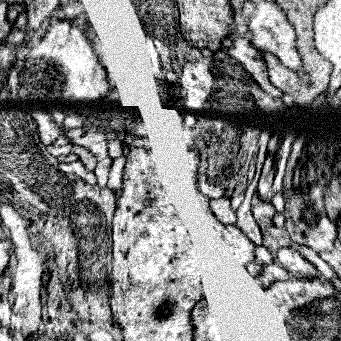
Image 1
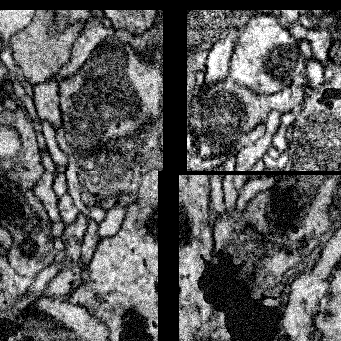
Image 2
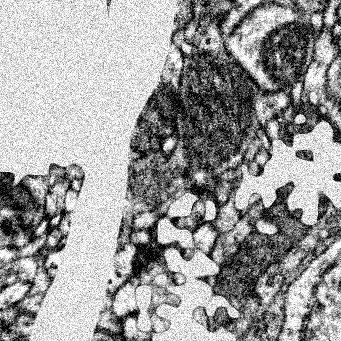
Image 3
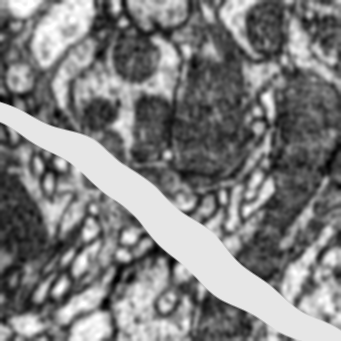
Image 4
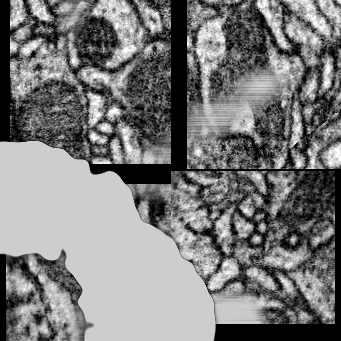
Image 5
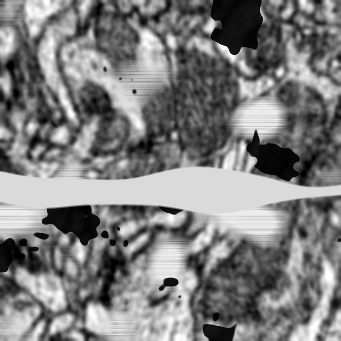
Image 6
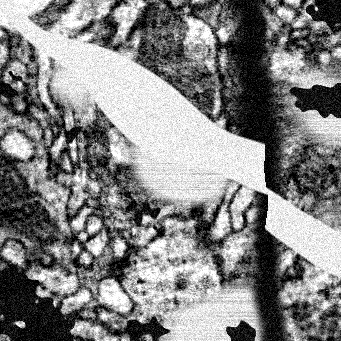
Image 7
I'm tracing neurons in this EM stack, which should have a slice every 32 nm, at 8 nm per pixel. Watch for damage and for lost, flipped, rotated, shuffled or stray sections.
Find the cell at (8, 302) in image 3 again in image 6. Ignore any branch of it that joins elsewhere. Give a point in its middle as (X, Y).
(56, 327)

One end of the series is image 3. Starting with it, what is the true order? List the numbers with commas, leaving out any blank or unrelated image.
3, 4, 6, 7, 5, 1, 2

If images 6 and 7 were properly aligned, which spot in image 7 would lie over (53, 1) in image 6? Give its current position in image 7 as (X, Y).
(80, 19)

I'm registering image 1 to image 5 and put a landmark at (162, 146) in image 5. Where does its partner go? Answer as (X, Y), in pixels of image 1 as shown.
(128, 140)

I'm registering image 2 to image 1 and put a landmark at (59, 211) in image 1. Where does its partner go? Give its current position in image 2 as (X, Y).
(282, 241)

